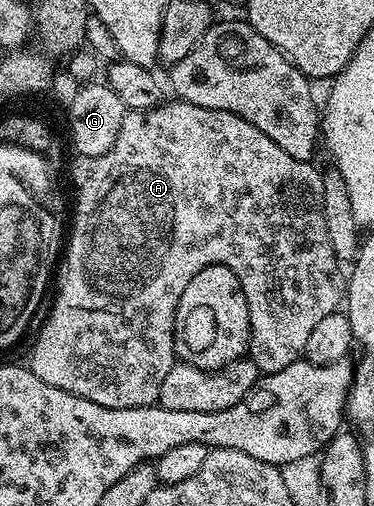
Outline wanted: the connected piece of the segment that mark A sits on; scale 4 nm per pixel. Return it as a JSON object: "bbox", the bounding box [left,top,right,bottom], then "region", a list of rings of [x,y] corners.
{"bbox":[28,99,344,409],"region":[[[181,99],[167,100],[155,109],[131,109],[120,123],[120,135],[116,135],[116,143],[112,143],[112,147],[104,151],[104,155],[78,157],[75,162],[70,169],[74,176],[74,226],[70,229],[70,246],[66,249],[66,258],[63,261],[61,258],[56,269],[58,290],[54,293],[54,306],[51,307],[46,322],[38,329],[38,338],[30,349],[30,361],[28,360],[29,369],[40,379],[44,379],[48,387],[60,387],[60,391],[68,391],[80,399],[100,403],[100,407],[127,409],[155,404],[160,395],[160,383],[164,383],[164,375],[168,375],[168,371],[176,363],[174,316],[180,295],[184,295],[184,287],[188,287],[188,283],[192,283],[192,279],[200,275],[204,267],[223,265],[236,275],[236,279],[240,279],[250,316],[248,357],[256,363],[259,374],[262,375],[284,371],[284,367],[299,360],[305,354],[308,339],[312,336],[312,330],[320,324],[320,319],[332,315],[339,308],[344,293],[340,281],[338,285],[340,264],[333,255],[325,227],[323,170],[318,170],[310,161],[292,159],[292,155],[276,147],[276,143],[272,143],[272,139],[268,139],[268,135],[264,135],[260,127],[248,123],[240,115],[196,107],[196,103]]]}

